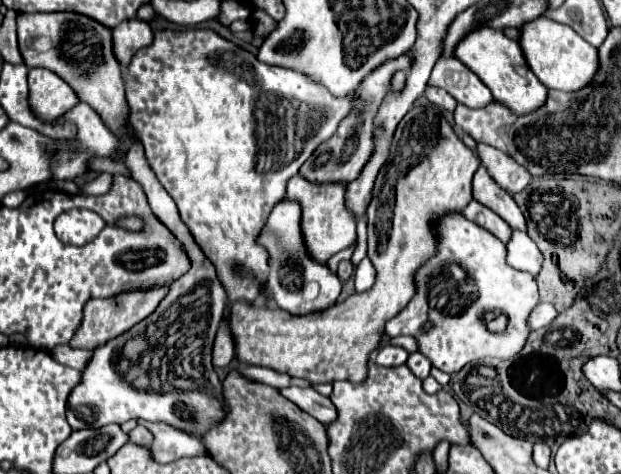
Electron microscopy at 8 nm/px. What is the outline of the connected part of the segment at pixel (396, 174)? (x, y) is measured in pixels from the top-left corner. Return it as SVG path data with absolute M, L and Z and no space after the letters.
M419 97L407 115L397 125L391 137L391 157L375 179L373 199L367 207L367 233L369 233L369 259L377 269L375 285L365 293L355 293L343 303L335 303L331 309L323 309L311 315L291 315L279 307L263 307L247 301L235 301L229 305L231 331L235 337L237 359L247 365L271 367L291 377L301 377L311 383L333 381L365 381L371 353L381 347L385 337L383 325L395 317L415 297L415 273L437 253L439 231L437 223L449 213L461 213L473 199L473 175L479 169L479 157L463 145L453 127L443 117L441 109L431 105L425 97Z

